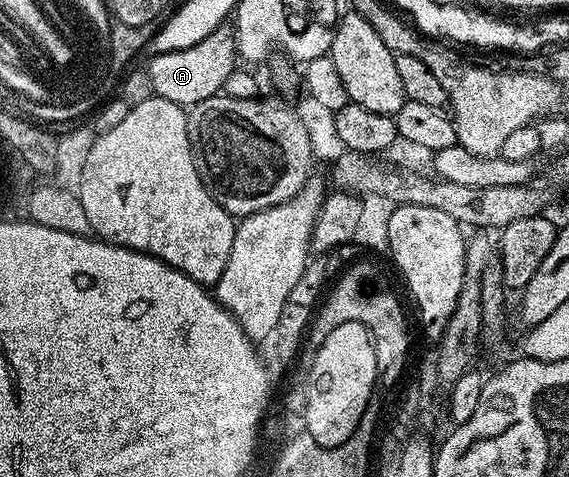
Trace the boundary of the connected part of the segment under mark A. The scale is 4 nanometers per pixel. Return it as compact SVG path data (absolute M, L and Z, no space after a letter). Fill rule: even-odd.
M224 23L193 47L157 54L148 61L145 68L152 80L154 96L190 107L216 96L222 90L225 79L229 79L229 75L237 68L235 34L230 24Z

